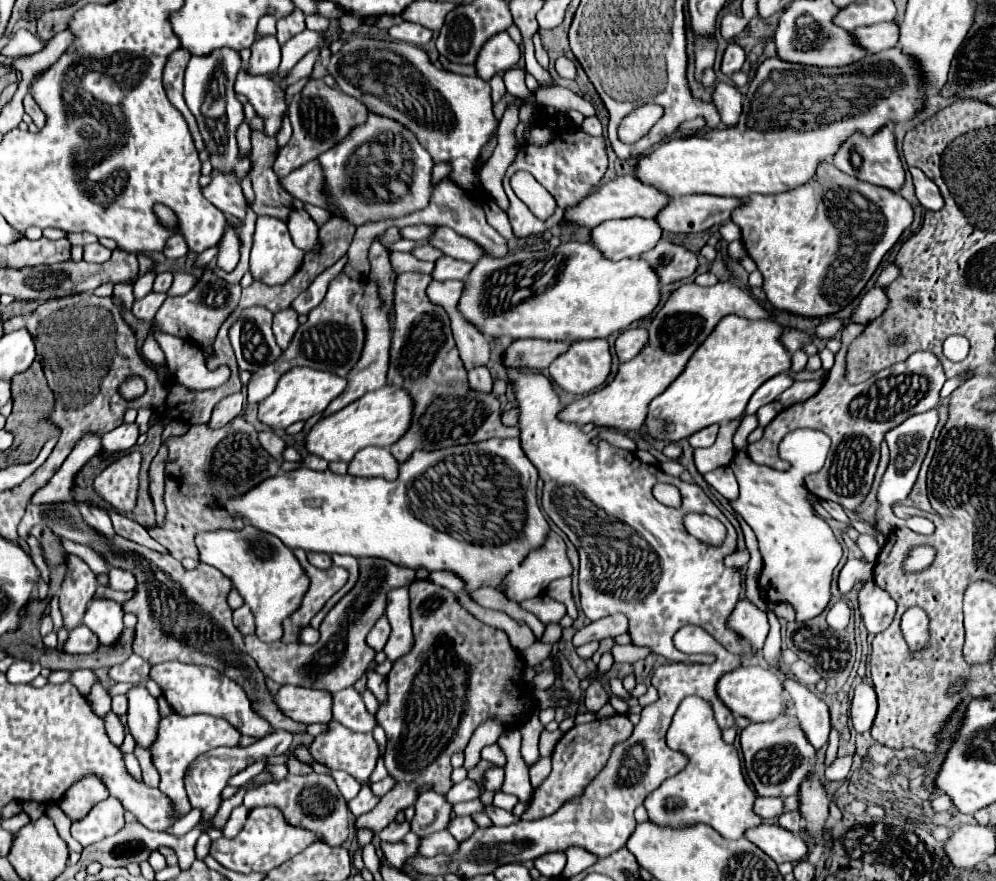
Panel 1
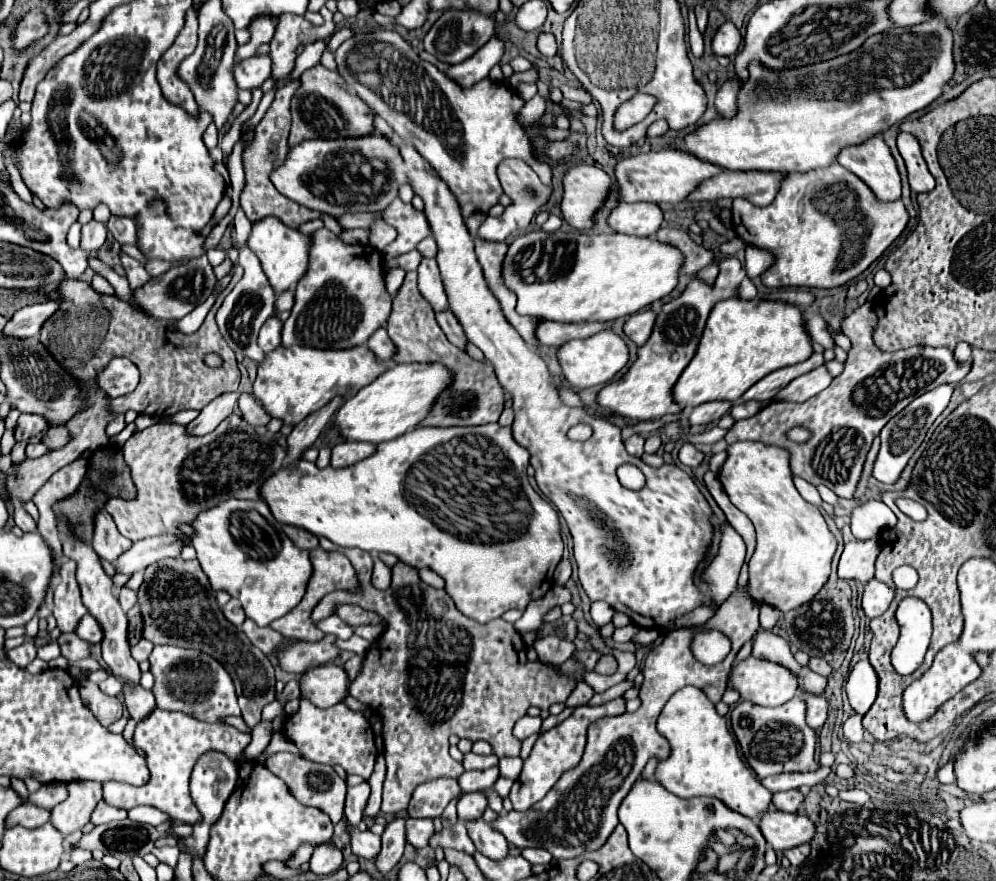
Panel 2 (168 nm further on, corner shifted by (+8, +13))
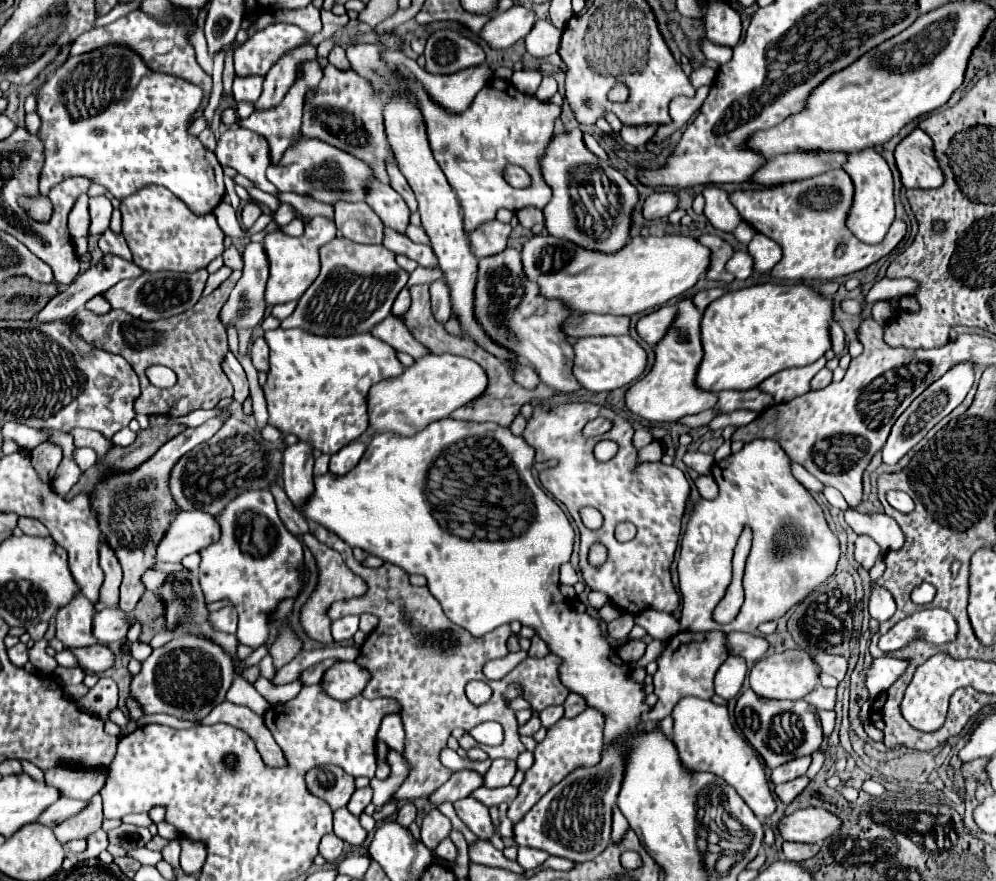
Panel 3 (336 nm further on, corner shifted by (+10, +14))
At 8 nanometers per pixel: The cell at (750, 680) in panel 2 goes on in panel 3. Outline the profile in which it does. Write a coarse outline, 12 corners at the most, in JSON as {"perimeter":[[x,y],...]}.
{"perimeter":[[804,650],[766,656],[750,672],[762,698],[800,700],[820,670]]}

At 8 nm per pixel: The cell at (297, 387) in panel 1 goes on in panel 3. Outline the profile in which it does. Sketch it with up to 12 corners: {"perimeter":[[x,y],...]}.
{"perimeter":[[264,332],[268,424],[330,456],[404,372],[370,332]]}

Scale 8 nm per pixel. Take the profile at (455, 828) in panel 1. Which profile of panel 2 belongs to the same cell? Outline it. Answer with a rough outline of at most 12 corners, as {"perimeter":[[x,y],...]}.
{"perimeter":[[482,793],[458,799],[458,819],[480,819],[486,809]]}

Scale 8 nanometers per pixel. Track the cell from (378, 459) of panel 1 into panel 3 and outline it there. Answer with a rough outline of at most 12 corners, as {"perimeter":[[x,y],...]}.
{"perimeter":[[352,442],[330,458],[330,472],[350,472],[360,462],[364,442]]}

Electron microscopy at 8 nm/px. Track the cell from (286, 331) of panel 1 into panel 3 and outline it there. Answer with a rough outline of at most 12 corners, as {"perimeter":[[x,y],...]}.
{"perimeter":[[264,338],[250,348],[252,364],[258,372],[268,372],[268,346]]}

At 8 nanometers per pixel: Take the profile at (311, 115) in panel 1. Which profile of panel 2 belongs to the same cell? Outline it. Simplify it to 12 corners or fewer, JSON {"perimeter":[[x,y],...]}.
{"perimeter":[[314,65],[290,101],[288,145],[374,129],[370,107]]}

